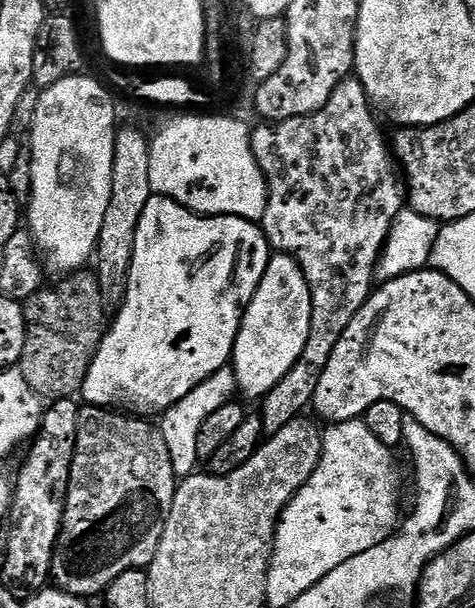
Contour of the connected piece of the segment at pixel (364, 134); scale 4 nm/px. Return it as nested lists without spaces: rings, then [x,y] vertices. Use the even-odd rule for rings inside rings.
[[[347,79],[338,84],[332,93],[332,98],[320,111],[311,113],[309,117],[297,117],[277,123],[262,123],[259,124],[259,129],[255,128],[251,132],[252,151],[256,155],[256,163],[266,180],[266,210],[260,222],[262,233],[274,253],[288,253],[298,260],[298,266],[304,271],[312,295],[312,323],[310,324],[308,343],[304,347],[296,367],[292,367],[292,371],[288,371],[288,375],[284,375],[284,379],[280,379],[280,383],[276,383],[276,387],[272,387],[272,391],[268,391],[268,395],[261,398],[260,416],[263,423],[263,434],[269,435],[280,431],[280,427],[288,427],[288,423],[292,423],[292,419],[303,416],[304,410],[302,408],[305,405],[307,408],[313,402],[316,383],[320,383],[322,369],[328,367],[328,359],[332,359],[332,351],[336,351],[336,343],[340,343],[340,335],[344,335],[348,323],[352,323],[352,319],[360,311],[360,307],[364,307],[364,303],[371,295],[372,286],[376,281],[378,261],[382,257],[382,249],[386,246],[386,240],[392,231],[394,221],[405,208],[405,184],[401,179],[388,139],[387,137],[385,139],[372,112],[374,109],[367,99],[364,87],[356,79]]]

